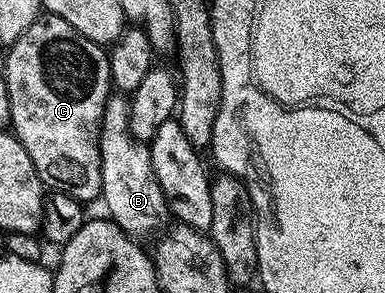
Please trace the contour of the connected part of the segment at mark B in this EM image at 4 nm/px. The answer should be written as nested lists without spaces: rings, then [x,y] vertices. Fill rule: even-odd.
[[[112,95],[104,108],[104,119],[100,124],[100,191],[102,202],[108,208],[107,216],[133,238],[144,239],[147,233],[159,234],[169,224],[170,214],[162,187],[154,175],[152,150],[147,144],[136,141],[128,129],[128,106],[129,102],[123,96]]]

